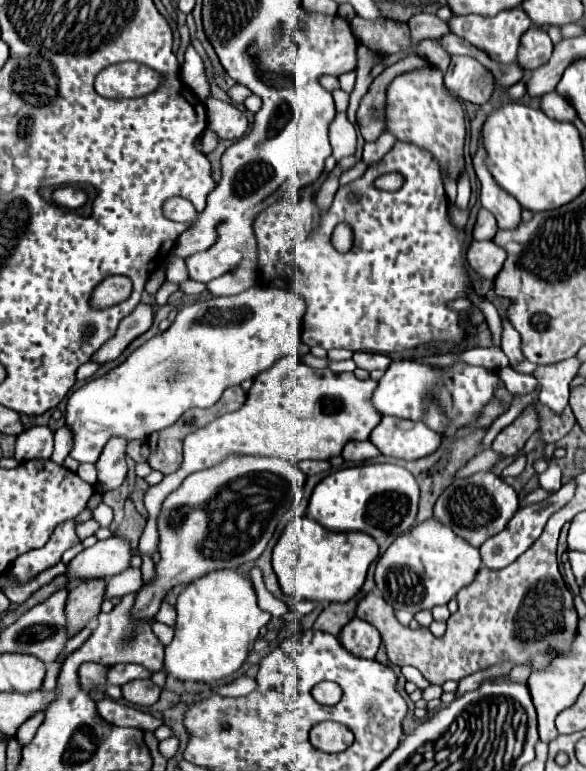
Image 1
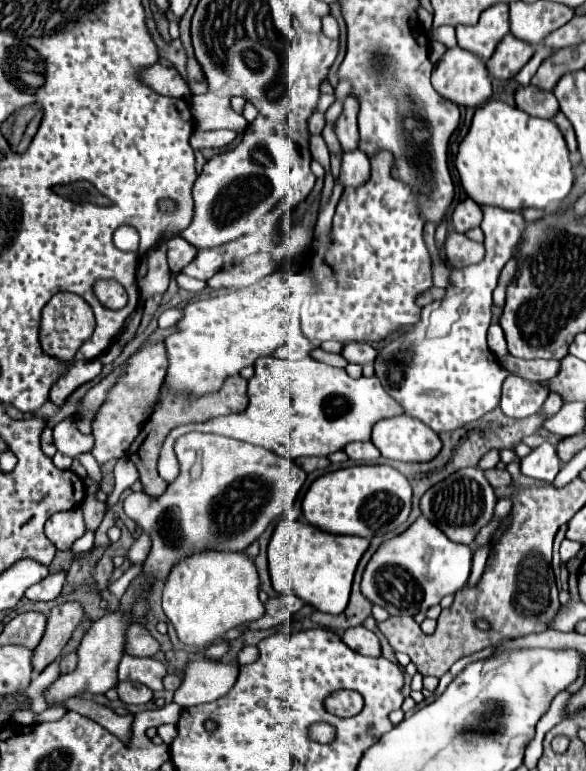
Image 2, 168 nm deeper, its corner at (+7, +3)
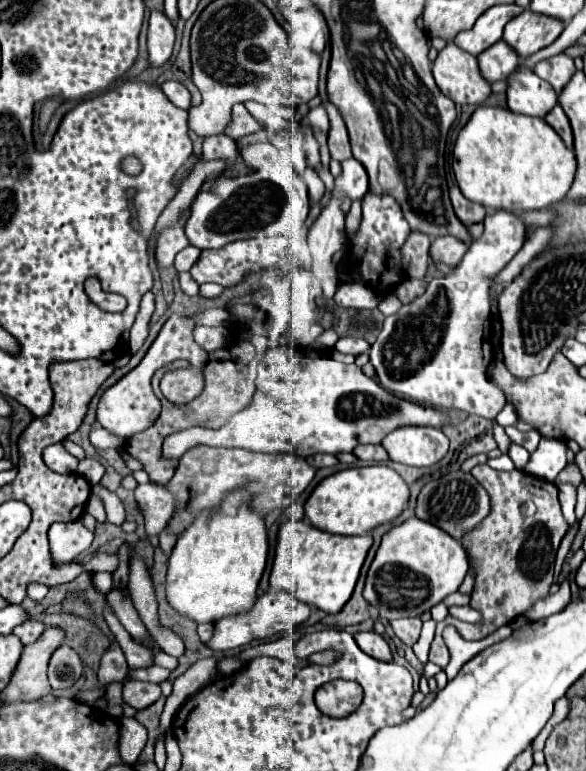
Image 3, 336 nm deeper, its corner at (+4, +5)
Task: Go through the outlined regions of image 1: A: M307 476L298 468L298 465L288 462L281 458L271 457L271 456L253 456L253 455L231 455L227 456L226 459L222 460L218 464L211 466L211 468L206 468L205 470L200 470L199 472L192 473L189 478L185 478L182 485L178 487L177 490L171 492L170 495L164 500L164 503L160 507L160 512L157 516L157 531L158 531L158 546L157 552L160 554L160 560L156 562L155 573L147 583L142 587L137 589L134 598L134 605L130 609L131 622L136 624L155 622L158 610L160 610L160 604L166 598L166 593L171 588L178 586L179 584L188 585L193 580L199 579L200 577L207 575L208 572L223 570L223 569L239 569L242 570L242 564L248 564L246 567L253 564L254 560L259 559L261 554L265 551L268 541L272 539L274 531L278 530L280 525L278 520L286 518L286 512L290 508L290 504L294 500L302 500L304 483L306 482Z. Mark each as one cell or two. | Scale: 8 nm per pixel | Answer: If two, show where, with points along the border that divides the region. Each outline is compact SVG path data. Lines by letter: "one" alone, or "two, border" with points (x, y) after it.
A: one

